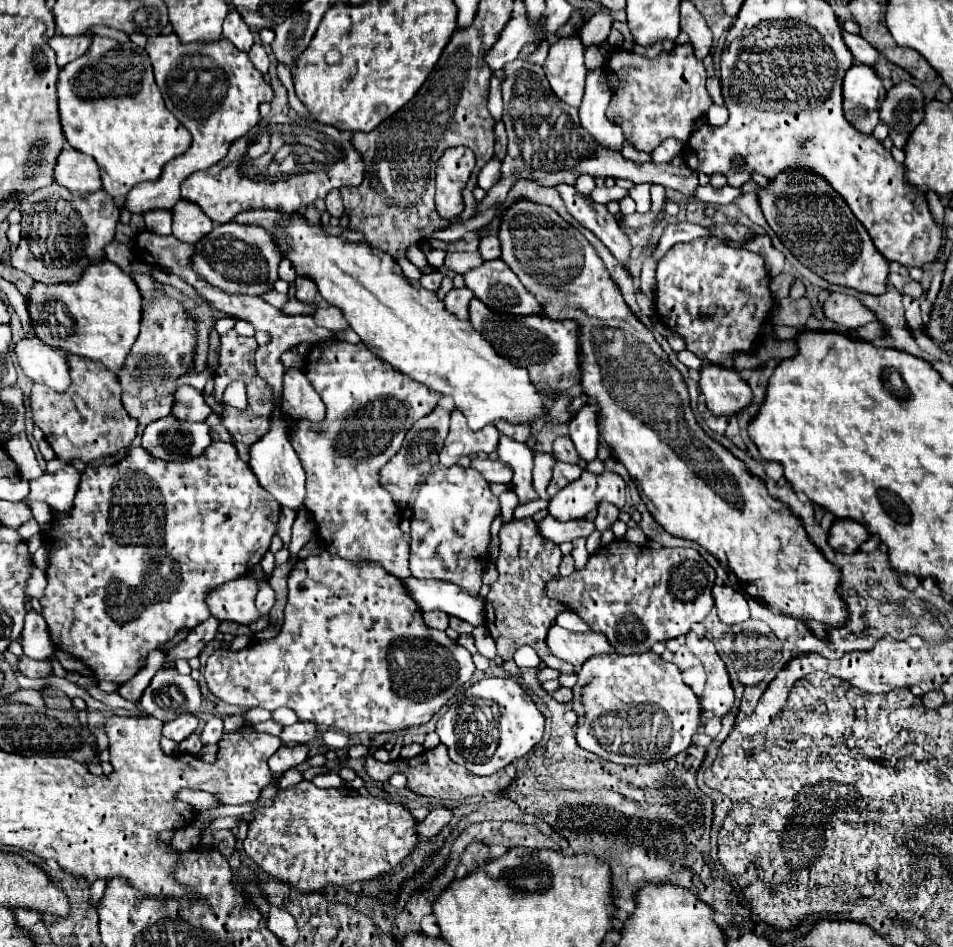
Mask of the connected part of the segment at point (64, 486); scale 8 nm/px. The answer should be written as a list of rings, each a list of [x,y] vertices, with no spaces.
[[[64,467],[54,475],[44,473],[40,479],[30,481],[30,495],[24,499],[24,503],[30,505],[32,501],[38,499],[46,501],[58,513],[70,513],[70,507],[74,507],[78,483],[80,473],[74,467]]]

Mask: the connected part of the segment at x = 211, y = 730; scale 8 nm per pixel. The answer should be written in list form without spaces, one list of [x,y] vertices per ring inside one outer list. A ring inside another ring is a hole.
[[[214,717],[214,719],[210,719],[210,721],[206,723],[206,727],[204,727],[202,735],[200,735],[200,741],[202,741],[204,745],[218,743],[218,741],[222,739],[222,735],[224,735],[224,725],[222,725],[222,719]]]

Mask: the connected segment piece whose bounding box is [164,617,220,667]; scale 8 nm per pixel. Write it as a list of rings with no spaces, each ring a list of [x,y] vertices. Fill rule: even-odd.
[[[208,617],[204,623],[200,623],[198,627],[194,627],[194,629],[190,631],[190,635],[186,635],[184,641],[180,641],[174,649],[168,651],[168,661],[164,663],[164,667],[174,667],[174,661],[176,661],[178,657],[182,657],[182,659],[198,657],[200,651],[204,649],[204,645],[214,639],[218,625],[220,625],[218,619]]]

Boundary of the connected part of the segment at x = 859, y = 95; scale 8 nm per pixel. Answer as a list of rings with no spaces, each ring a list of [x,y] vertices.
[[[854,63],[842,85],[842,109],[846,119],[860,133],[872,133],[878,125],[878,99],[884,95],[884,85],[872,67]]]

